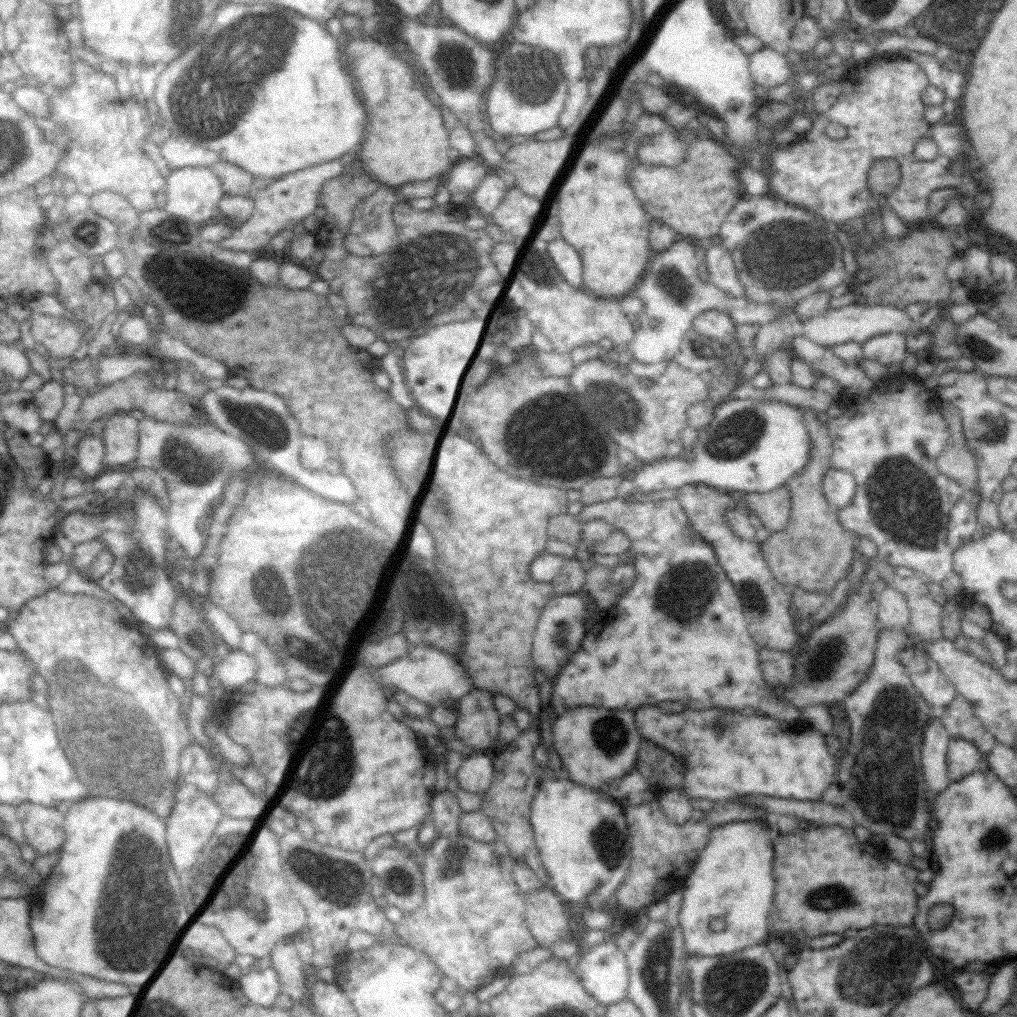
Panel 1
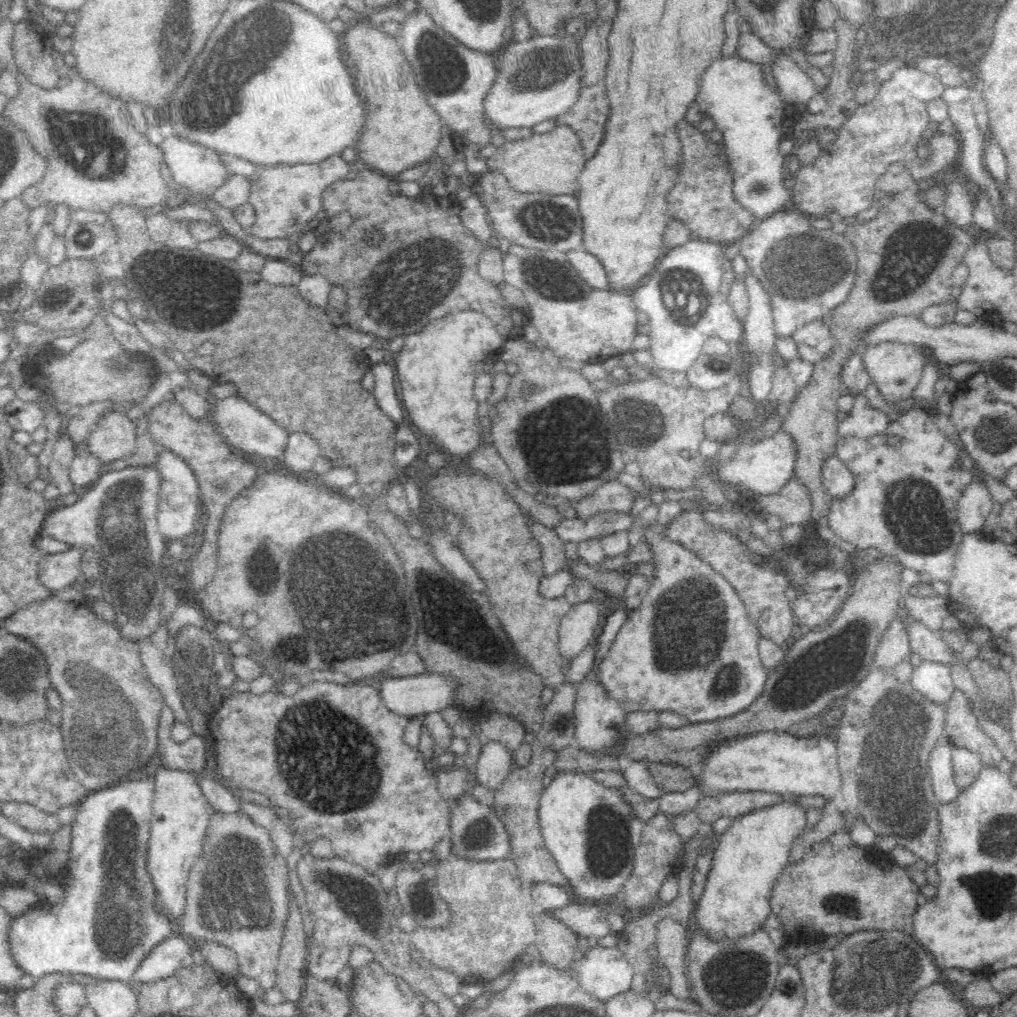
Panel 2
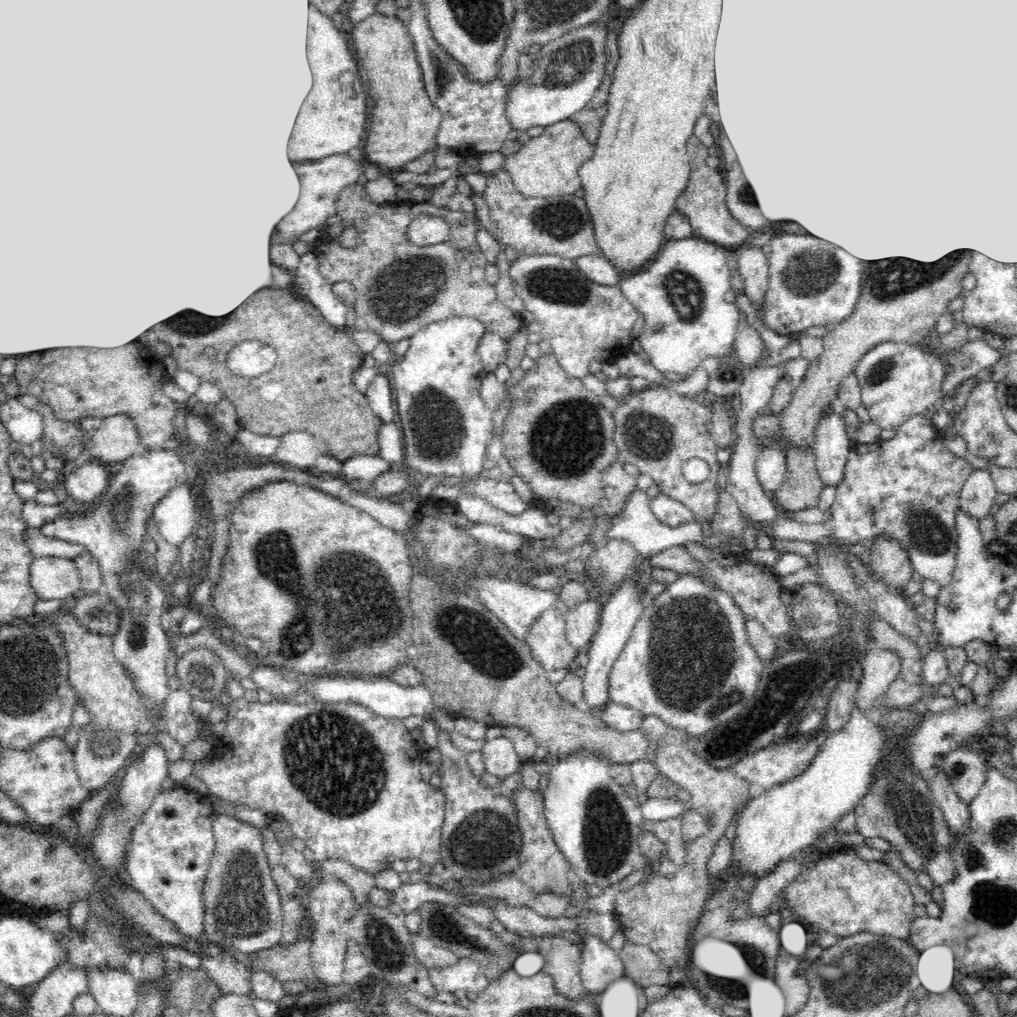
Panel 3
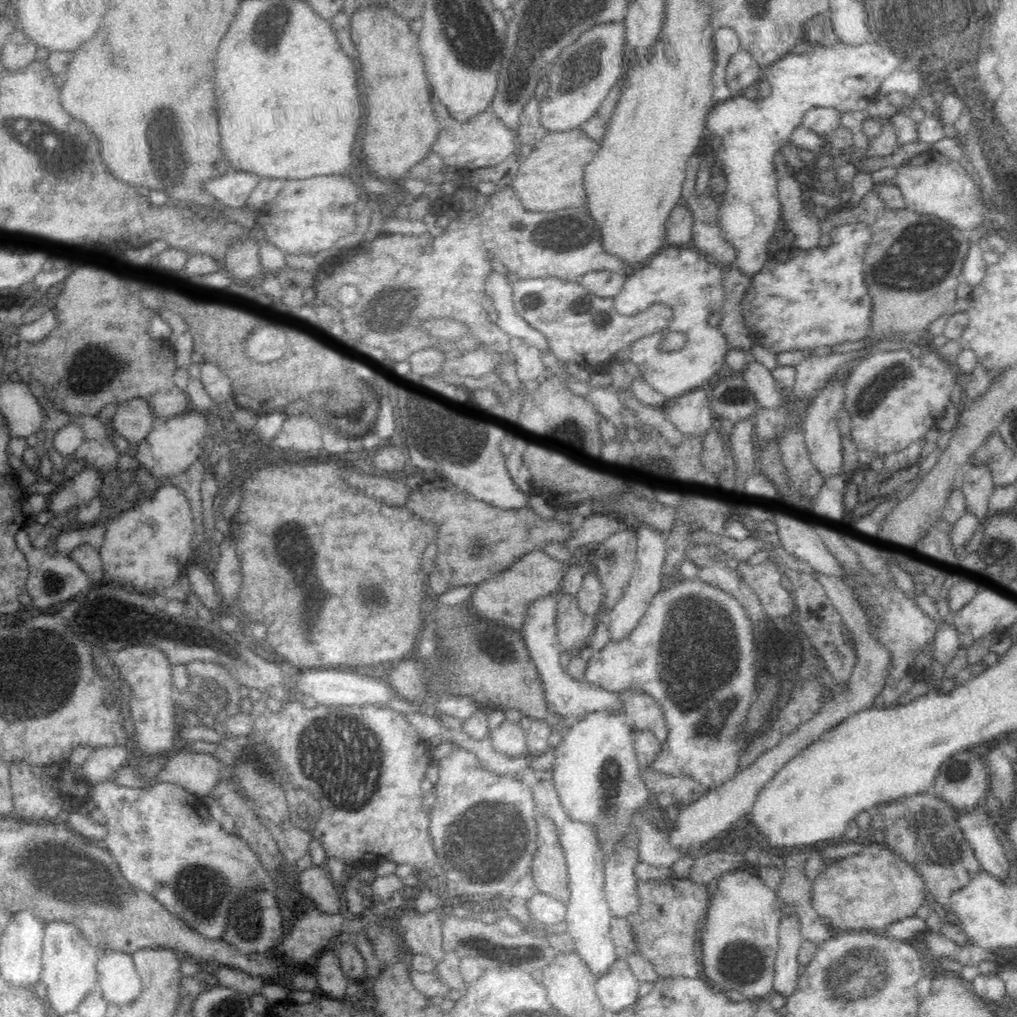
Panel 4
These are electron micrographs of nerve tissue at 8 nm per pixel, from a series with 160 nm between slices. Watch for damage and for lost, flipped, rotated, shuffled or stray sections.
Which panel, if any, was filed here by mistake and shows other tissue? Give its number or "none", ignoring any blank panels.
none

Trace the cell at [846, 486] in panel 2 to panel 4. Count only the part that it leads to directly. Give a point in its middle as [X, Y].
[822, 438]

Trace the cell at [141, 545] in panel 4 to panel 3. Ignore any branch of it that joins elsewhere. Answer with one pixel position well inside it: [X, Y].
[175, 516]

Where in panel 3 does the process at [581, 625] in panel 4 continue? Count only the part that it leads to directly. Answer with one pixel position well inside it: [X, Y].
[547, 640]

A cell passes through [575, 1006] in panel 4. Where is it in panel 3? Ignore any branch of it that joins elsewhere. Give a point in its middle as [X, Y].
[561, 958]

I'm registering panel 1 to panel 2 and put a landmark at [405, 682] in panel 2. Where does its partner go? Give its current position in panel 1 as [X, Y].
[385, 672]

